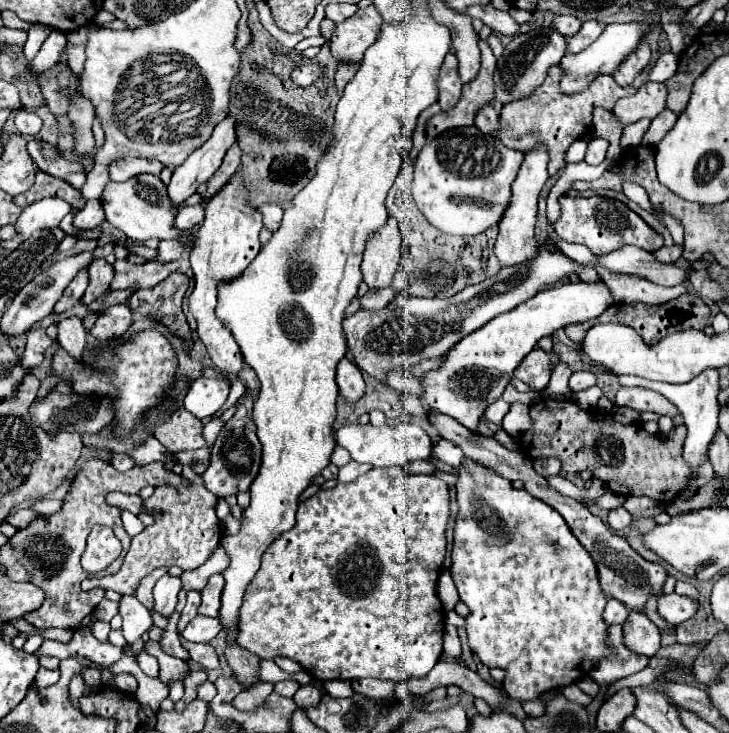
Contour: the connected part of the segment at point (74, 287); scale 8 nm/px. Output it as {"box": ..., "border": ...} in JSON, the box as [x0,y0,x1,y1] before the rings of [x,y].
{"box":[65,267,89,299],"border":[[[83,267],[79,271],[79,275],[75,275],[75,279],[69,283],[69,287],[65,289],[65,293],[67,295],[73,295],[75,299],[79,299],[85,293],[87,285],[89,285],[89,267]]]}

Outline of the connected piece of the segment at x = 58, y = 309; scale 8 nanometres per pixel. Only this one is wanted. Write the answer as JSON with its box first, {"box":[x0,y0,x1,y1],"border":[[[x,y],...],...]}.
{"box":[53,295,81,315],"border":[[[63,295],[61,299],[56,303],[53,313],[56,315],[61,314],[64,311],[72,309],[74,306],[79,304],[81,302],[81,299],[74,300],[72,297]]]}

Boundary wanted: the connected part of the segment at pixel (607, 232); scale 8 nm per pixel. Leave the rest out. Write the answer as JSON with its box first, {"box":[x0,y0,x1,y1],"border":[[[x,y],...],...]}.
{"box":[555,197,663,255],"border":[[[559,197],[561,217],[555,221],[555,231],[561,239],[569,243],[587,245],[593,255],[605,255],[621,245],[635,245],[645,251],[657,251],[663,247],[663,237],[655,233],[637,213],[633,213],[625,203],[607,197]]]}

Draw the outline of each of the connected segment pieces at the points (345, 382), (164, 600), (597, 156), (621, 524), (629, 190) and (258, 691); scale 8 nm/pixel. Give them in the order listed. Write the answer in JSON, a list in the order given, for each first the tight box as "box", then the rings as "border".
[{"box":[337,359,365,401],"border":[[[343,359],[337,365],[337,383],[339,383],[341,397],[345,397],[349,401],[357,401],[365,391],[365,381],[363,381],[361,369],[355,363],[351,363],[349,359]]]},{"box":[153,575,181,617],"border":[[[163,575],[157,581],[157,585],[153,589],[153,597],[155,597],[155,611],[161,617],[169,617],[175,611],[179,589],[181,589],[181,579],[179,577]]]},{"box":[585,137,609,165],"border":[[[593,137],[591,143],[589,143],[585,161],[587,161],[589,165],[599,165],[599,163],[605,159],[607,147],[609,147],[609,141],[607,141],[607,139],[603,139],[603,137]]]},{"box":[609,507,633,531],"border":[[[617,507],[617,509],[611,509],[609,511],[609,527],[613,531],[625,529],[631,521],[633,521],[633,517],[631,517],[631,513],[625,507]]]},{"box":[623,183,651,211],"border":[[[623,183],[623,193],[625,193],[631,201],[635,201],[637,205],[641,205],[643,209],[651,211],[651,203],[649,203],[649,197],[647,197],[647,193],[645,193],[643,187],[639,187],[639,185],[635,185],[635,183]]]},{"box":[233,681,274,711],"border":[[[259,681],[253,689],[242,691],[233,701],[233,705],[240,711],[251,711],[264,703],[266,698],[272,693],[274,685]]]}]

